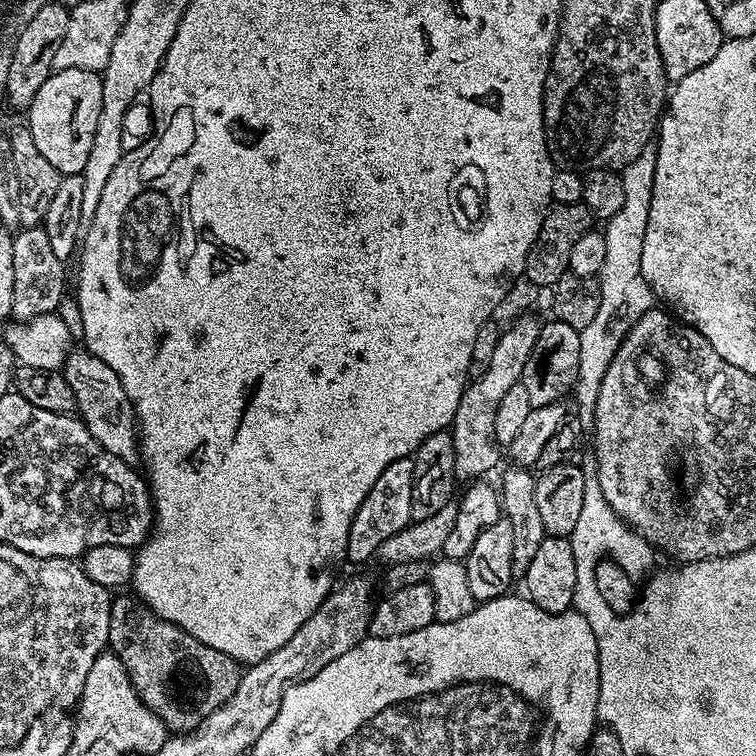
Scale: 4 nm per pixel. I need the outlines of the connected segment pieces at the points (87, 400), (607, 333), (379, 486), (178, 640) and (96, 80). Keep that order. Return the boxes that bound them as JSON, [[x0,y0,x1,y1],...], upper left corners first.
[[62,350,140,465],[574,154,656,421],[348,458,414,564],[110,595,241,733],[26,68,103,177]]

